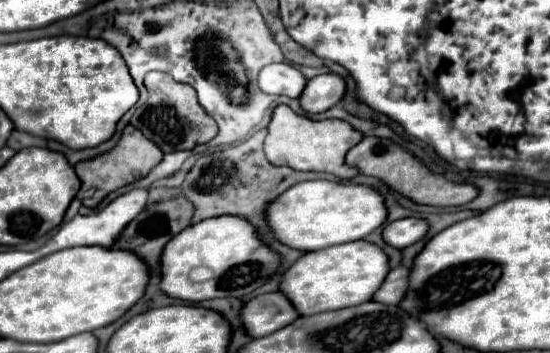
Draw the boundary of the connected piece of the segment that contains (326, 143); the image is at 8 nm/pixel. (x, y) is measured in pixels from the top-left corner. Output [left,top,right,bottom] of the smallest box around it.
[265,106,361,180]

